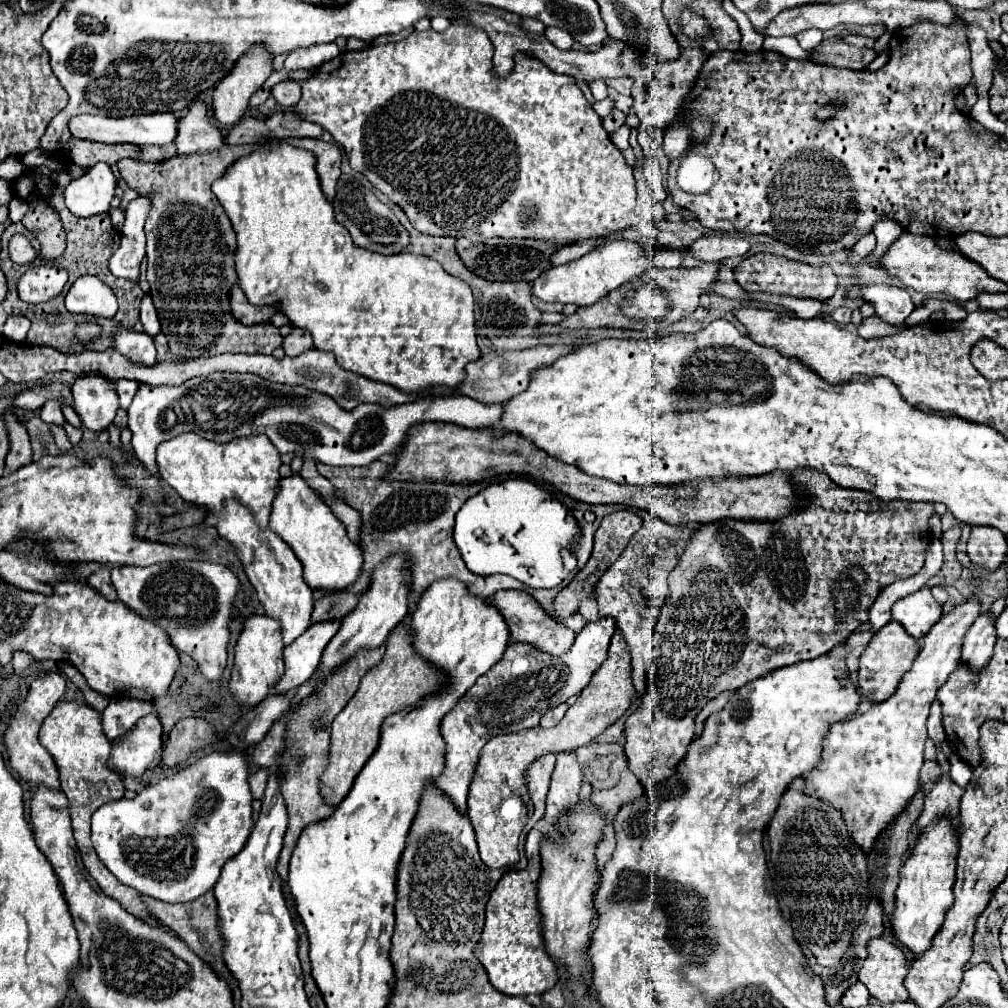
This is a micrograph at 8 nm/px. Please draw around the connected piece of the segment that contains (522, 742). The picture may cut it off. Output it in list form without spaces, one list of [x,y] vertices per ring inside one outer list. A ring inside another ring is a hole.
[[[616,632],[610,642],[606,662],[594,672],[590,684],[582,690],[576,704],[568,708],[564,718],[554,728],[528,728],[520,732],[494,736],[484,748],[478,762],[478,770],[470,784],[468,792],[468,820],[476,830],[476,840],[480,848],[480,856],[486,866],[502,868],[518,862],[518,836],[524,830],[530,814],[532,800],[528,798],[528,786],[524,782],[524,774],[536,758],[542,758],[550,752],[572,752],[580,746],[590,744],[598,734],[602,734],[610,724],[614,724],[630,706],[634,696],[634,686],[630,678],[630,654],[622,636]],[[518,796],[524,804],[520,816],[516,820],[500,818],[500,804],[504,798]]]

